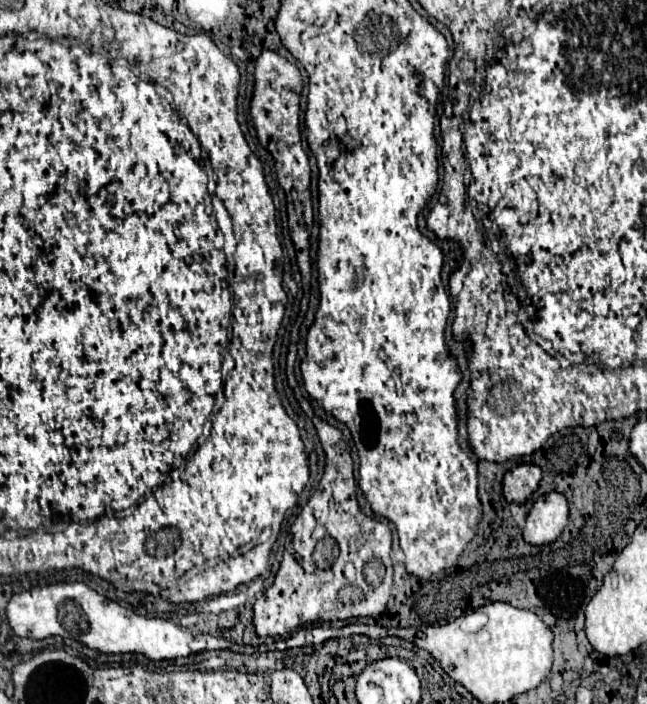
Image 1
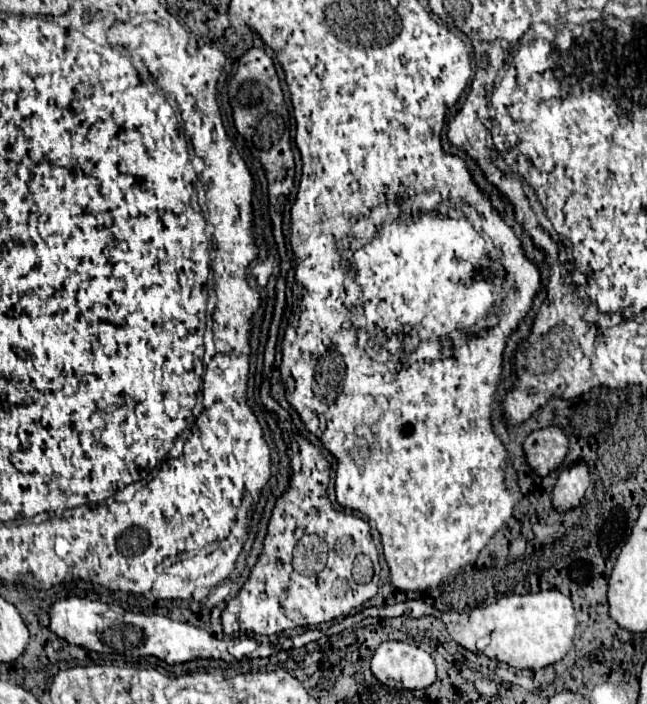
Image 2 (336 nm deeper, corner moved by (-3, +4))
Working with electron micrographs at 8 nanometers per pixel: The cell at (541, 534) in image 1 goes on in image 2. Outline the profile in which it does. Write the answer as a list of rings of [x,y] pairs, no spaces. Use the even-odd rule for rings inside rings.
[[[579,461],[559,473],[557,485],[553,487],[553,507],[557,511],[567,511],[577,507],[591,483],[589,467],[585,461]]]

